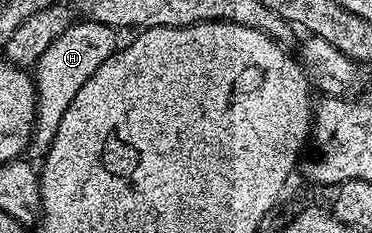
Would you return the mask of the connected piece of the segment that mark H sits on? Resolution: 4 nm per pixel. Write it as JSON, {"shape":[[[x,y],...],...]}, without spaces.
{"shape":[[[84,20],[72,23],[63,34],[54,40],[53,44],[43,52],[36,62],[33,70],[35,79],[35,126],[34,134],[31,135],[30,153],[35,153],[39,160],[46,158],[49,148],[53,144],[53,136],[57,136],[57,128],[60,127],[61,120],[64,118],[65,110],[72,103],[73,98],[81,90],[85,80],[89,80],[93,72],[118,49],[116,29],[100,22]]]}

